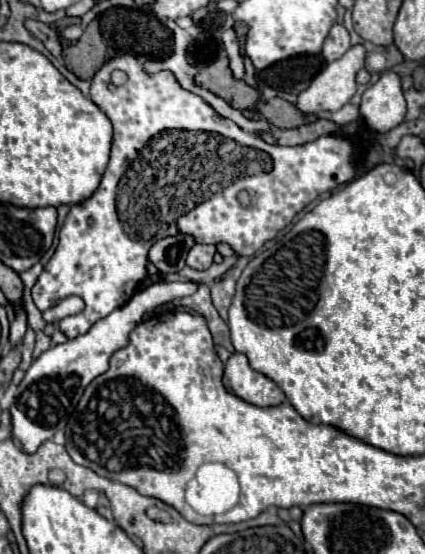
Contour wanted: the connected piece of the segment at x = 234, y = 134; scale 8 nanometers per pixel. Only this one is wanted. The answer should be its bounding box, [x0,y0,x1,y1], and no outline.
[32,53,358,339]

